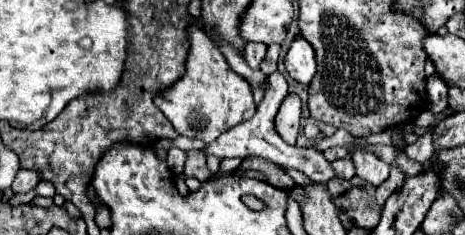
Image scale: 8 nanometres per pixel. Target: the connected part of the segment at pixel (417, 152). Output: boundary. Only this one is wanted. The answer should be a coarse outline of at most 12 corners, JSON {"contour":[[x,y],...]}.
{"contour":[[430,133],[406,147],[406,155],[428,165],[434,147]]}

